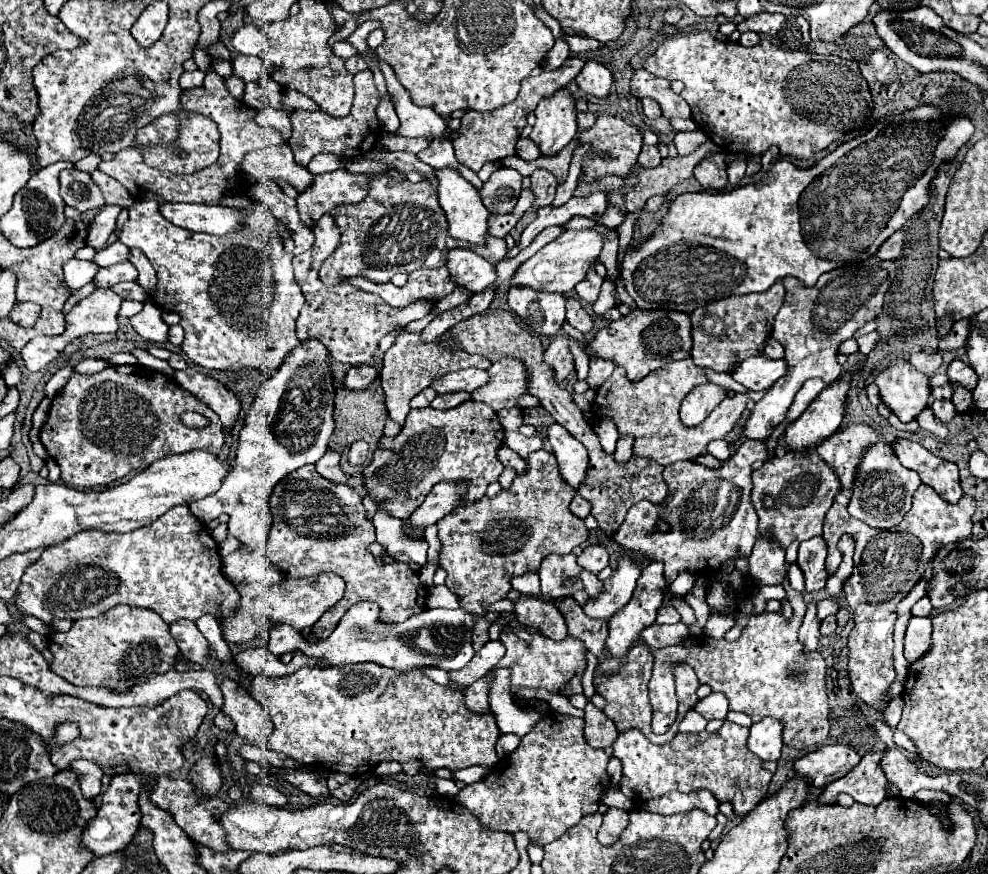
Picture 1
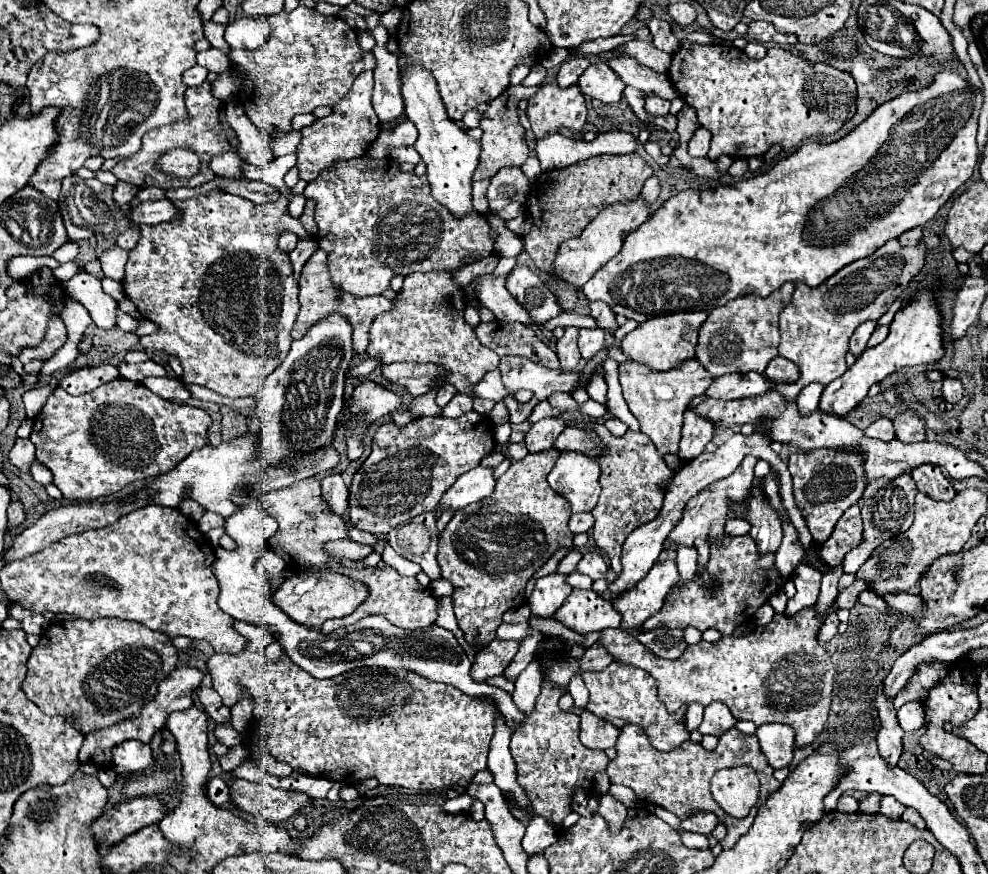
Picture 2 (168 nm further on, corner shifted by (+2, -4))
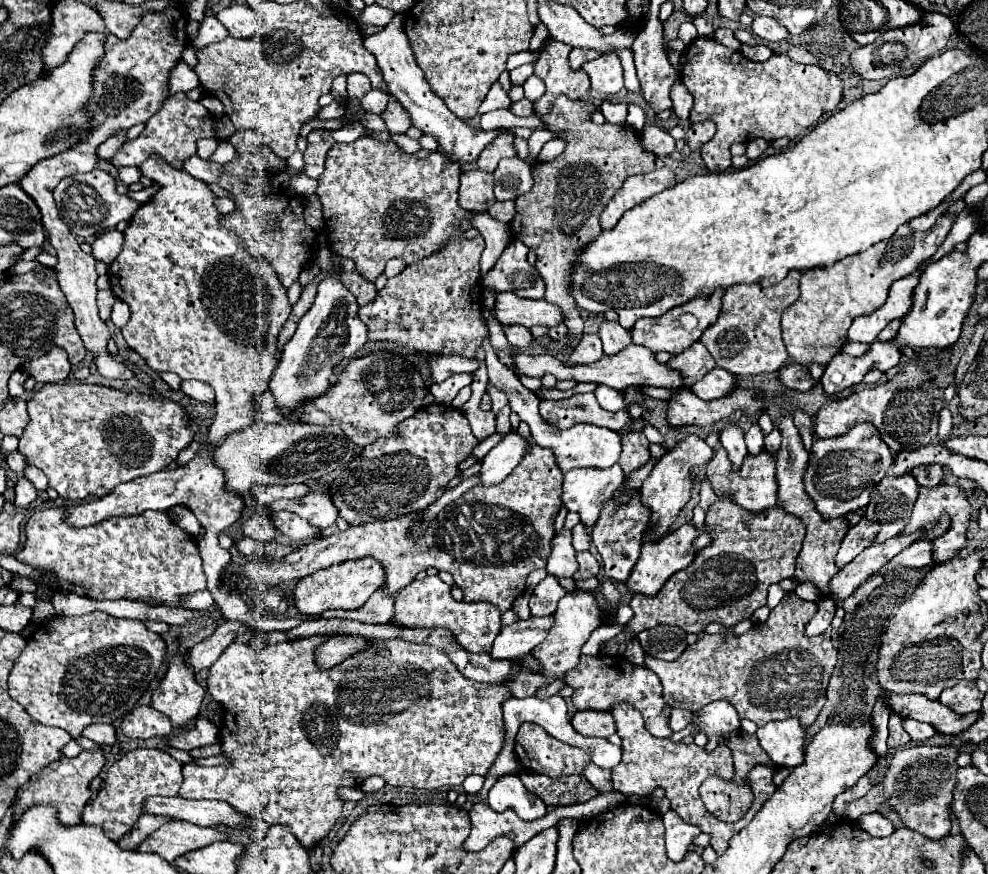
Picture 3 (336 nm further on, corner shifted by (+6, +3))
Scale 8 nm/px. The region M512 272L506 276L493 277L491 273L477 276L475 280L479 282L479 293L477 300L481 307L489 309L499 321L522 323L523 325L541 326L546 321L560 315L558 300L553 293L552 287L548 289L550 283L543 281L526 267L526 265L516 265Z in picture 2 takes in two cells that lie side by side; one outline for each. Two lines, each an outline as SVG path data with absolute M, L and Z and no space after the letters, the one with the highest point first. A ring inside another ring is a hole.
M516 265L511 271L506 279L506 289L528 310L536 326L544 325L546 321L560 315L553 289L548 289L550 283L543 281L540 275L526 265Z
M491 273L475 278L480 283L477 300L480 301L481 307L489 309L499 321L533 326L534 321L528 314L528 310L507 291L506 279L506 276L494 278Z

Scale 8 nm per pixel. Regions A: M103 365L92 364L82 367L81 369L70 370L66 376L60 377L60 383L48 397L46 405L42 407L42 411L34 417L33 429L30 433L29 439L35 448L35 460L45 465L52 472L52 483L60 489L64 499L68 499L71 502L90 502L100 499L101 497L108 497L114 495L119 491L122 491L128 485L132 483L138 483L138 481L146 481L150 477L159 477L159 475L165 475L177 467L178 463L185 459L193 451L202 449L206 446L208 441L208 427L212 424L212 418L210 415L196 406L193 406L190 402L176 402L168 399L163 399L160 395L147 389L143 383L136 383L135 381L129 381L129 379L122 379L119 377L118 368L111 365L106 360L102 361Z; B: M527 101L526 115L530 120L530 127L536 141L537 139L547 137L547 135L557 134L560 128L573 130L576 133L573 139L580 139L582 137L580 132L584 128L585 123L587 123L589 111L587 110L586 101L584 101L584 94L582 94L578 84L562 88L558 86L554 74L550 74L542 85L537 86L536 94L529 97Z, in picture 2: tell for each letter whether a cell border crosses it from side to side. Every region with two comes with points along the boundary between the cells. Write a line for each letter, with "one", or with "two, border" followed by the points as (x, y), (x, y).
A: two, border (119, 377), (103, 382), (91, 390), (79, 394), (72, 394), (58, 385)
B: one

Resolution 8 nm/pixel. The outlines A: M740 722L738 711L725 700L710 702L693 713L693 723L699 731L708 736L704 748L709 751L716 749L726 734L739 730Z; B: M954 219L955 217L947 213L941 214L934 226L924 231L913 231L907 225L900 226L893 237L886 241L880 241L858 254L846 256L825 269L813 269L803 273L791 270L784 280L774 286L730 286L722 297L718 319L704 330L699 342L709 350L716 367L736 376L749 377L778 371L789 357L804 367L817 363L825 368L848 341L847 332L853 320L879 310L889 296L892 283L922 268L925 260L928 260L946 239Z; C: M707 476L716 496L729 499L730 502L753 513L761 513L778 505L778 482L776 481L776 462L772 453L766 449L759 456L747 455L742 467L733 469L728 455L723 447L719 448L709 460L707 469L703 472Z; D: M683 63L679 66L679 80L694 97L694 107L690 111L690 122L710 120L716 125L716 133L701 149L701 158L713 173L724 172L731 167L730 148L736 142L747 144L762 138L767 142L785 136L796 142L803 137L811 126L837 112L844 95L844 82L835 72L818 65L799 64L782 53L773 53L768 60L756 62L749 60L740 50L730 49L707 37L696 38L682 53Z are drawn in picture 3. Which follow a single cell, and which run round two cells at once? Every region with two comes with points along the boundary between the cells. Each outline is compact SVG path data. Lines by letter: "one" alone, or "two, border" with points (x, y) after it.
A: one
B: two, border (801, 273), (798, 281), (799, 295), (780, 316), (780, 333), (788, 357)
C: one
D: one

